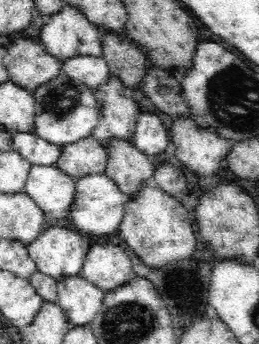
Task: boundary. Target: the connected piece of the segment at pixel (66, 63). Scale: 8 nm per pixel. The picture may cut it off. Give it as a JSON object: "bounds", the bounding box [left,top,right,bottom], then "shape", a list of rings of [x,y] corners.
{"bounds":[61,56,112,89],"shape":[[[71,56],[61,60],[61,72],[75,78],[79,82],[86,83],[93,89],[99,86],[112,74],[106,60],[102,56]]]}

